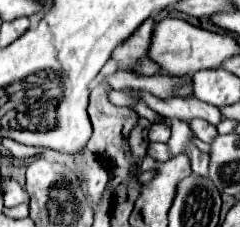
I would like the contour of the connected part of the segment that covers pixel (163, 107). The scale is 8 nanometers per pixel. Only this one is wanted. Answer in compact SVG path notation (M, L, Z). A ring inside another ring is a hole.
M143 90L139 92L139 96L143 96L143 100L147 100L147 104L151 104L151 108L155 108L155 112L159 112L165 118L179 118L179 120L201 118L201 120L207 120L213 126L217 126L223 120L223 114L221 114L221 110L217 106L201 102L195 96L159 100L159 98L143 92Z

